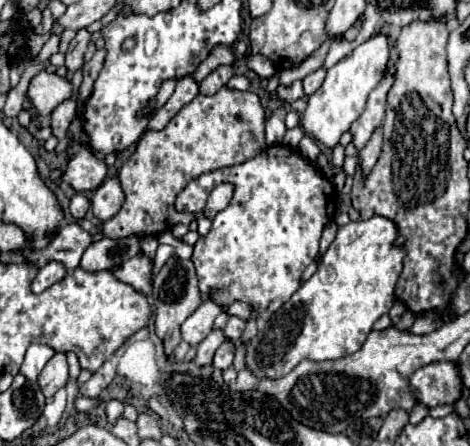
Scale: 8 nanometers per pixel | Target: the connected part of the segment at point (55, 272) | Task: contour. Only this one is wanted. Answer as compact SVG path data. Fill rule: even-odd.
M49 262L47 266L43 266L43 268L37 272L35 280L31 282L31 290L33 290L35 294L41 294L41 292L47 290L49 286L53 286L53 284L59 282L61 278L65 278L65 274L67 274L67 270L65 270L65 266L63 266L61 262Z

